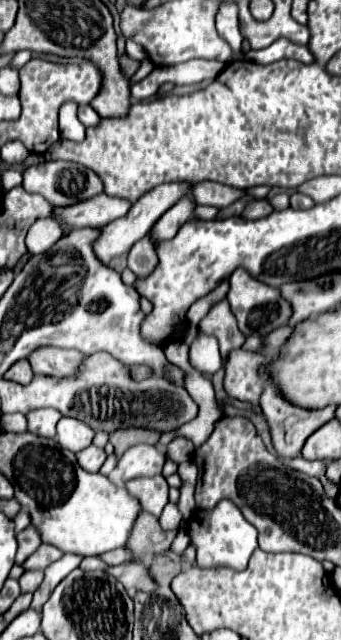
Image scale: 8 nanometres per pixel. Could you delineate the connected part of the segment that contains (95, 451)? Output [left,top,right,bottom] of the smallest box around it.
[77,445,107,473]

